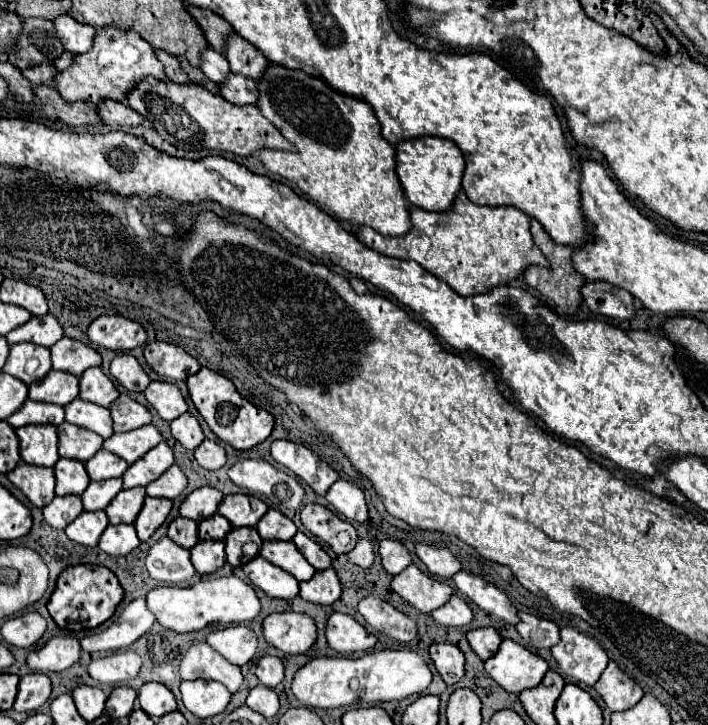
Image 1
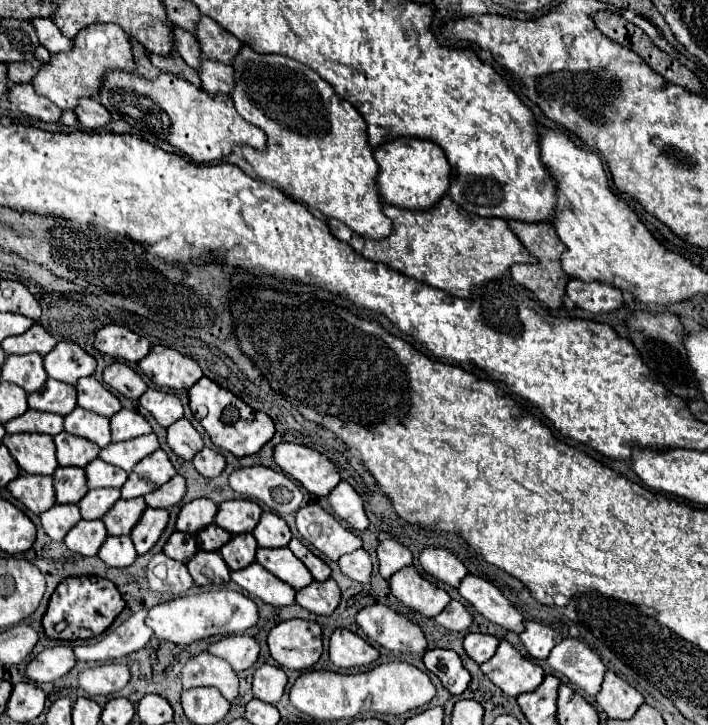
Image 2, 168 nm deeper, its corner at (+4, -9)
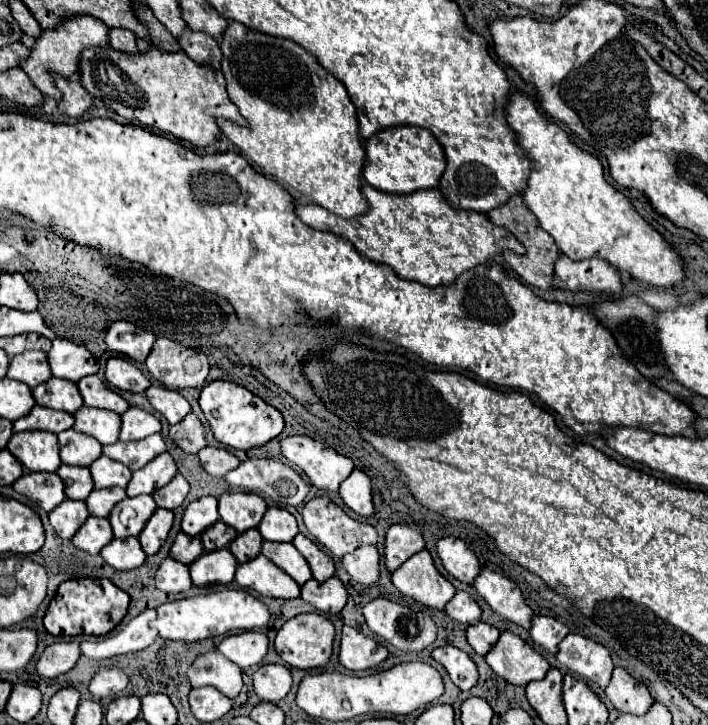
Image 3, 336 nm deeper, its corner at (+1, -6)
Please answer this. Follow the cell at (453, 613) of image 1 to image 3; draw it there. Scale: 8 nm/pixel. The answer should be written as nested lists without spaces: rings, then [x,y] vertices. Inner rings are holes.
[[[456,591],[456,595],[452,597],[452,601],[446,605],[446,615],[452,617],[454,621],[458,623],[466,623],[466,625],[472,625],[480,619],[480,607],[478,603],[464,591]]]

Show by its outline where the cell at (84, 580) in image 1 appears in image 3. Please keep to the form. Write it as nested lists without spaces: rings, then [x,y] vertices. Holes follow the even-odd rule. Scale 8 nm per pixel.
[[[70,579],[60,583],[54,599],[50,601],[44,627],[50,635],[106,635],[126,615],[130,597],[118,589],[110,579]]]

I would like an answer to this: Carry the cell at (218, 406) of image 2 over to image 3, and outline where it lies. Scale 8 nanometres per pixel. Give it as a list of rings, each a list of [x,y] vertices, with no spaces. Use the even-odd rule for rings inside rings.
[[[212,381],[204,385],[200,393],[200,409],[204,411],[204,417],[210,423],[214,437],[232,449],[248,451],[252,447],[260,447],[270,439],[278,437],[284,429],[284,419],[278,409],[270,407],[248,389],[228,381]]]

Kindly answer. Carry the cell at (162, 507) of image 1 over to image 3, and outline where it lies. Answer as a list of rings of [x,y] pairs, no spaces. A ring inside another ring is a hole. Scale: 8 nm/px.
[[[156,509],[154,515],[150,517],[150,521],[146,523],[146,527],[142,529],[142,533],[138,535],[140,543],[142,543],[142,549],[146,555],[154,555],[160,545],[166,541],[168,537],[168,531],[172,527],[172,511],[168,509]]]

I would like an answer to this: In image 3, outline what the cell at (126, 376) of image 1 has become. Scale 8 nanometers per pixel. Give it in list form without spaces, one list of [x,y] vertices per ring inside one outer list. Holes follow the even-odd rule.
[[[110,357],[106,363],[106,379],[112,387],[132,393],[144,393],[150,387],[148,377],[126,357]]]

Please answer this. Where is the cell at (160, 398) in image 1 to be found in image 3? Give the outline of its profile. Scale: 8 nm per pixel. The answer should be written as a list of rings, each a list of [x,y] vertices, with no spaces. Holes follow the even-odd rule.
[[[150,387],[146,391],[146,397],[150,405],[168,419],[170,425],[176,425],[182,417],[190,413],[188,401],[178,391],[172,391],[166,387]]]

